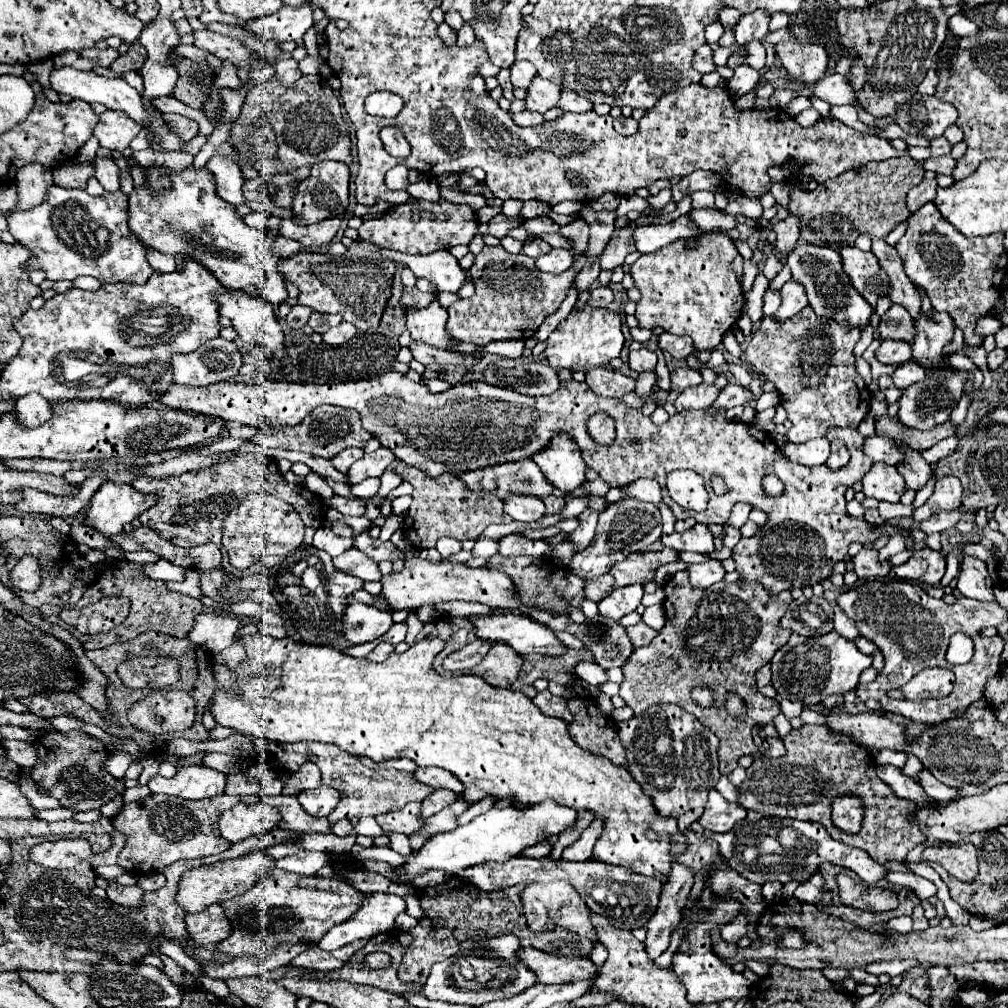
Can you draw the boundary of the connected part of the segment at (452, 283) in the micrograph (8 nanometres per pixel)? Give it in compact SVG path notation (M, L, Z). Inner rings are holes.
M380 249L386 258L406 265L416 277L426 277L438 291L458 293L466 283L466 271L458 265L458 259L450 251L434 251L430 255L410 255L394 250Z

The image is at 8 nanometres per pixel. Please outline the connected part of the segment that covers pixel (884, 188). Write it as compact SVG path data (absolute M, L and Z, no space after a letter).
M902 155L846 171L835 179L820 183L814 191L802 191L798 185L786 183L790 189L788 215L800 219L800 237L812 245L838 249L854 245L860 233L884 239L900 221L910 217L906 195L922 179L924 169L920 177L920 161L914 161L910 155Z

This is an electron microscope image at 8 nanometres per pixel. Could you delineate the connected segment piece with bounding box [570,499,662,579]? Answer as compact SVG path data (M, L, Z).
M636 499L612 503L606 511L600 513L600 521L592 543L586 547L586 551L580 551L570 559L570 571L574 571L574 575L582 579L596 579L608 573L616 561L626 559L630 553L648 551L660 537L662 537L662 519L658 507Z

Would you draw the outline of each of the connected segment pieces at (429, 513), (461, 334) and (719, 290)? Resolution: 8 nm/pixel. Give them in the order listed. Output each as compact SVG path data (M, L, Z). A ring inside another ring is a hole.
M398 463L396 473L414 487L412 503L404 515L404 531L415 549L434 548L436 541L444 535L458 541L476 539L490 523L512 523L512 519L502 511L502 501L498 495L492 495L490 491L476 493L452 473L447 473L447 484L443 475L430 477L406 463Z
M486 245L478 255L470 269L470 277L474 279L476 293L466 301L458 301L448 307L450 319L448 329L450 335L464 343L486 345L490 341L506 341L506 339L528 339L536 333L542 321L552 315L560 303L566 299L570 285L578 271L588 263L586 255L580 255L576 263L566 273L550 275L538 271L532 257L512 255L502 245L490 247Z
M720 231L678 239L650 255L640 255L630 269L634 285L642 293L636 309L640 327L664 327L674 335L690 335L696 351L714 349L738 321L744 305L740 281L730 267L736 255L734 241ZM688 243L694 243L694 247L688 247Z

